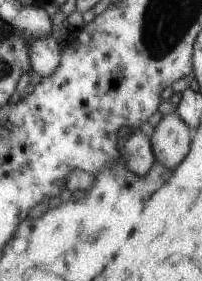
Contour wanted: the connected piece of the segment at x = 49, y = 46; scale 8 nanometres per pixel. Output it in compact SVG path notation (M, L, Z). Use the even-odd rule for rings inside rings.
M57 35L33 39L29 45L28 55L32 69L42 77L49 76L57 68L61 58Z

